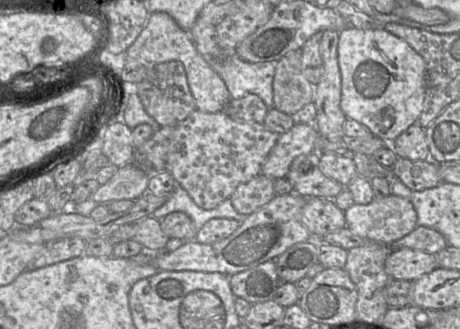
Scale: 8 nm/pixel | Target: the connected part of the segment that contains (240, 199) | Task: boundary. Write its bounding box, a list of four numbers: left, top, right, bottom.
[230,173,276,216]

